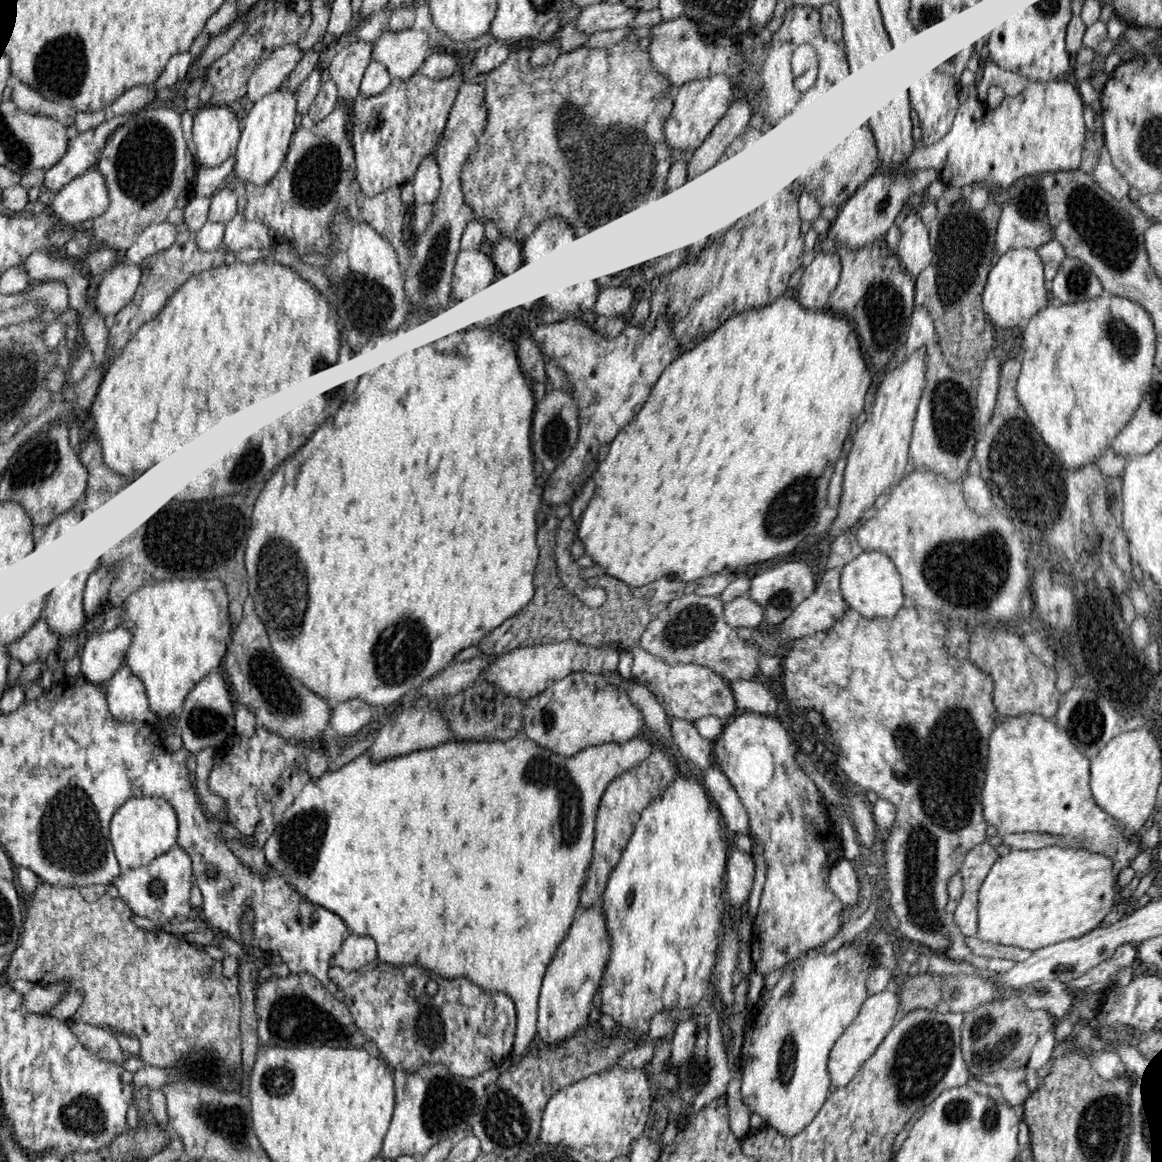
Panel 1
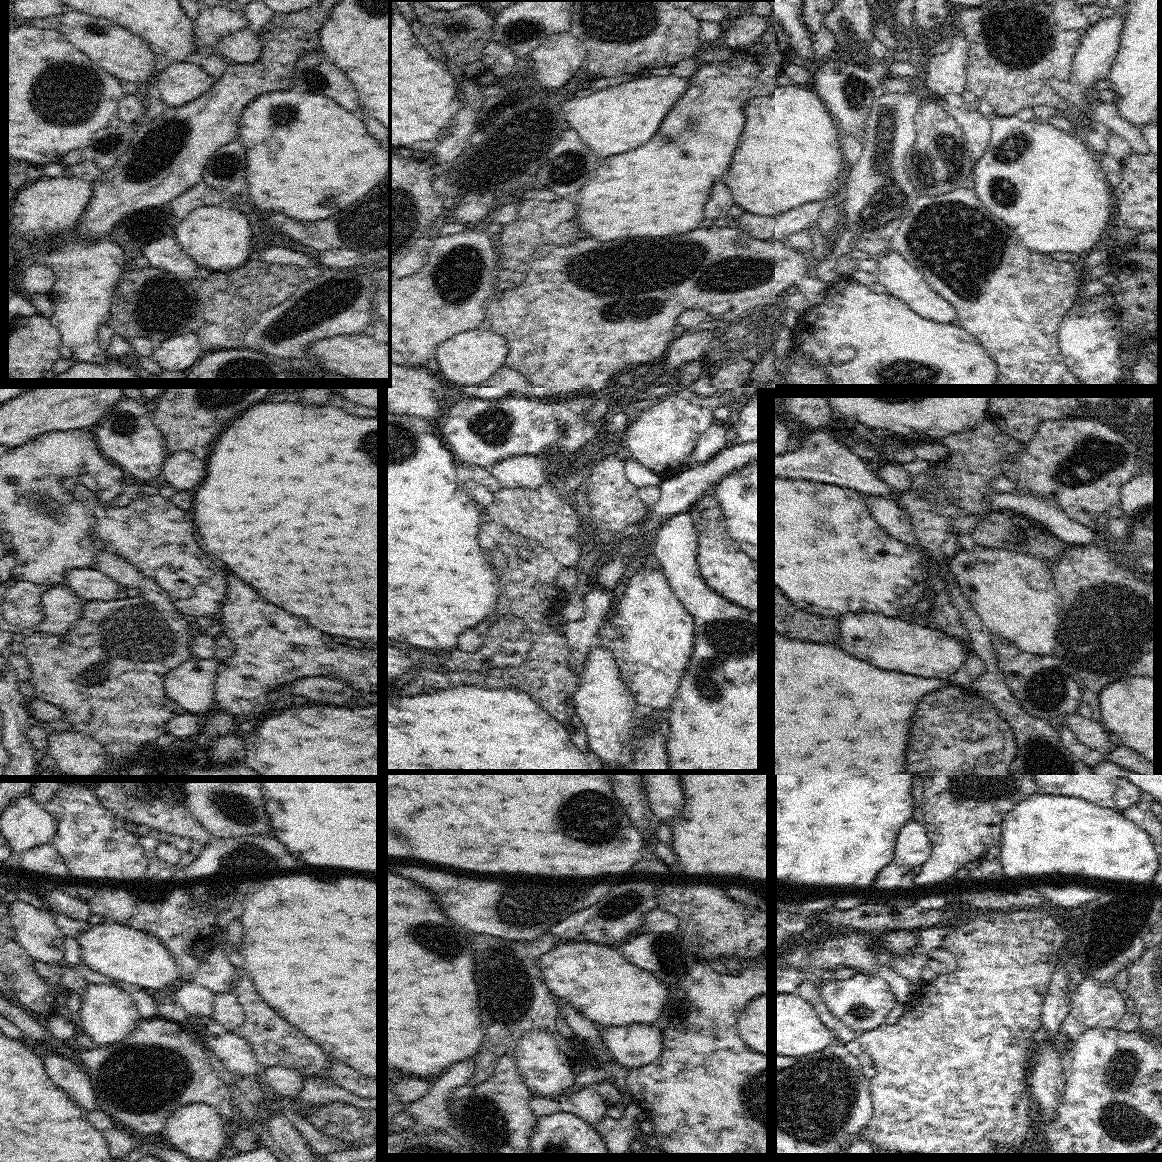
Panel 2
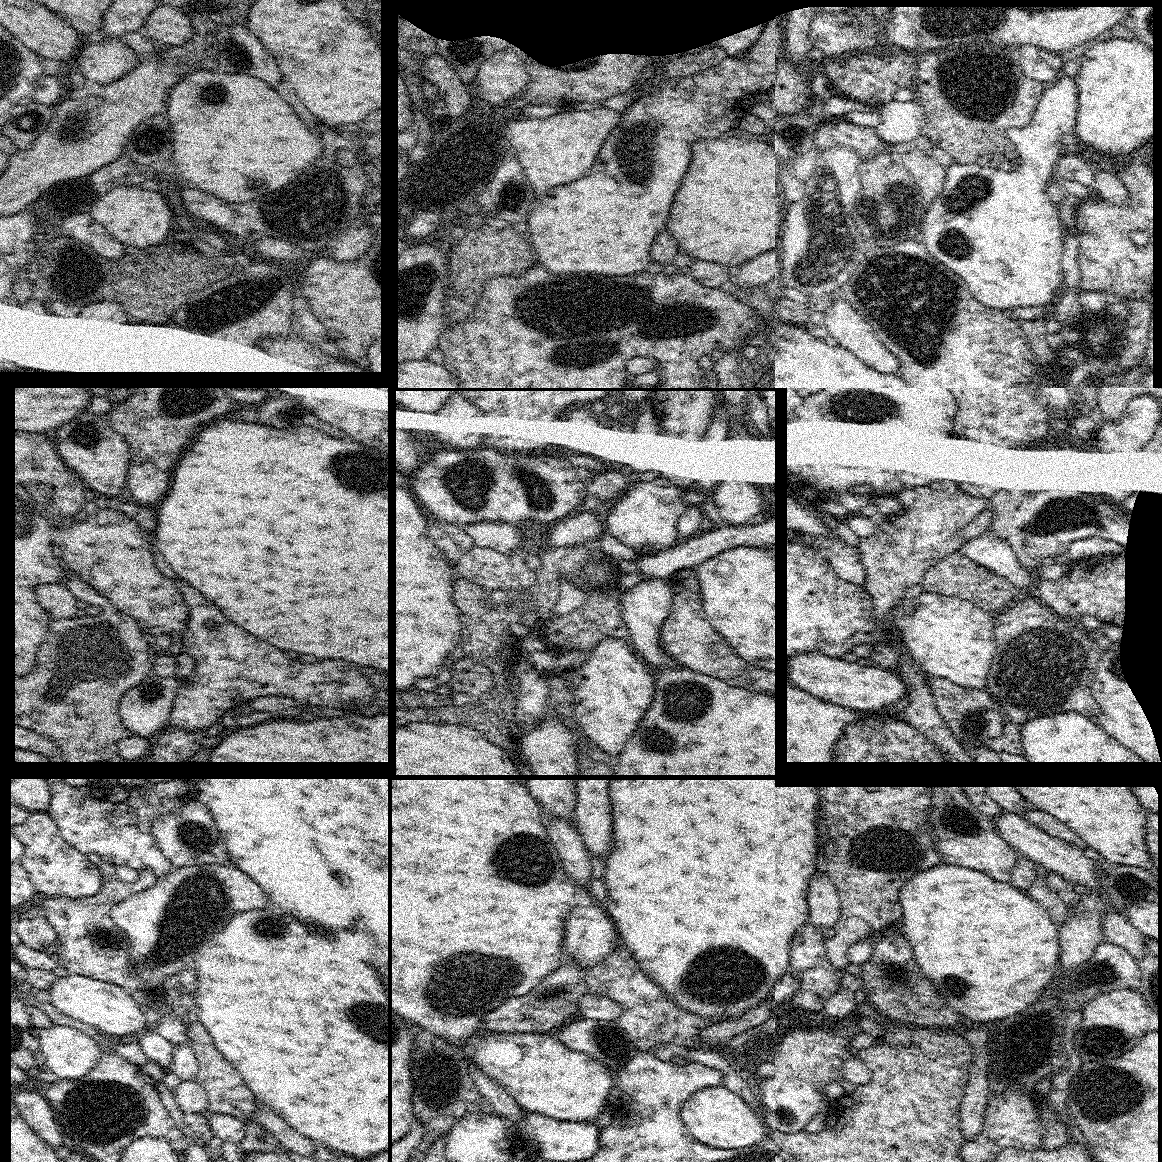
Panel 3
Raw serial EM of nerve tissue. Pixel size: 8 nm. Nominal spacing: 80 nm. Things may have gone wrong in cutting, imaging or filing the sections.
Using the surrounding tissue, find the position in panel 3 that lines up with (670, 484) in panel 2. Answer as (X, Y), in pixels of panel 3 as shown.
(647, 558)

